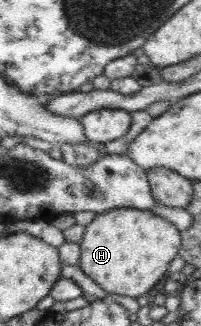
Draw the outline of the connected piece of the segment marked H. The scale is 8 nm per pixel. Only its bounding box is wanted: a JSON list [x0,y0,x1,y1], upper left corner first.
[79,209,181,298]

